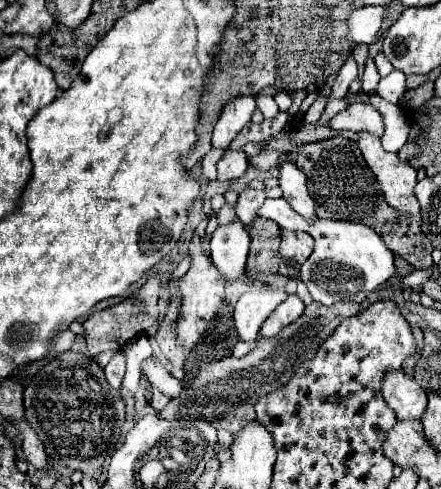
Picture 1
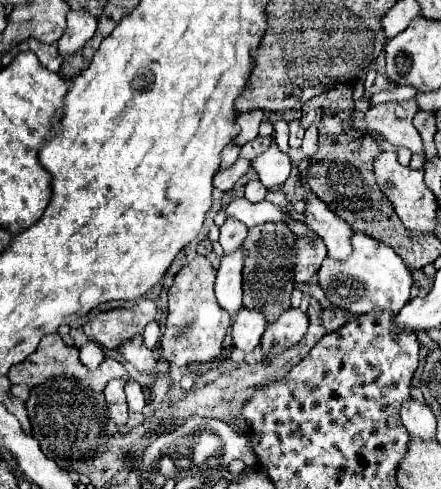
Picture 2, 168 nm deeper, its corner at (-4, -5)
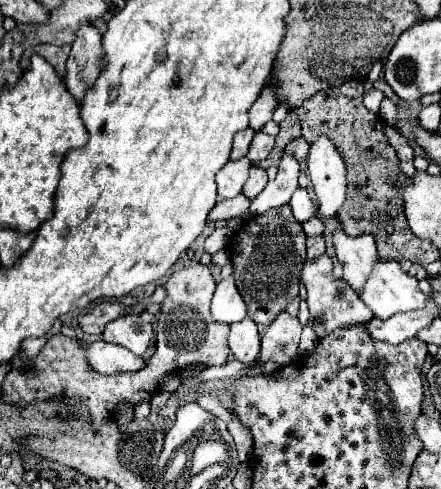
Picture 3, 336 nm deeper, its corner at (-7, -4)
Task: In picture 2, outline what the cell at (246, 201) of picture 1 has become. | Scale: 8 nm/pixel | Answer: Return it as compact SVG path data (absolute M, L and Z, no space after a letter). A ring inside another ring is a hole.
M251 180L245 184L245 198L251 202L261 202L267 194L267 188L261 184L261 180Z

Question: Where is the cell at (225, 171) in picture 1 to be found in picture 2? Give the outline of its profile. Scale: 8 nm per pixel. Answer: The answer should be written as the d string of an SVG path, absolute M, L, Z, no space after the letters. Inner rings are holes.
M239 158L231 168L227 168L227 170L219 170L219 172L215 174L215 178L213 178L213 186L219 188L221 192L229 192L229 190L235 186L235 182L237 182L243 174L247 174L249 166L251 166L249 160Z

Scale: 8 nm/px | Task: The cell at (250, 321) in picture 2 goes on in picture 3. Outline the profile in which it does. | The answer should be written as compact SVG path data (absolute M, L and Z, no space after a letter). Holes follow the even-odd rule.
M242 319L238 323L230 325L230 337L228 337L230 351L236 359L240 359L244 365L254 363L260 351L260 333L256 329L256 323L252 319Z

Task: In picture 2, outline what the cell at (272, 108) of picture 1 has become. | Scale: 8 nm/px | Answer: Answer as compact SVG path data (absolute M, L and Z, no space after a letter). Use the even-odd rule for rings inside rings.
M283 120L275 122L273 126L275 126L275 144L279 146L281 152L287 152L287 150L289 150L289 144L287 144L287 138L289 138L289 126L287 126Z

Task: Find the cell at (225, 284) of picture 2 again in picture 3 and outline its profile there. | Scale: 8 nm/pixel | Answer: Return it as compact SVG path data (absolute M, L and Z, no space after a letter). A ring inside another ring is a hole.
M234 275L218 283L212 299L212 317L220 323L236 323L246 317L246 305L236 287Z

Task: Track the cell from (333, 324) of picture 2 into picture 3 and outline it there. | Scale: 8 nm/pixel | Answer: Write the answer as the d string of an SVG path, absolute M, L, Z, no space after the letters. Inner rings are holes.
M326 253L314 261L304 263L302 285L308 291L306 301L310 307L310 325L318 337L326 337L334 329L340 329L340 327L350 327L356 323L368 323L374 317L372 311L368 311L368 307L356 297L352 287L348 287L344 281L332 277L332 259Z

